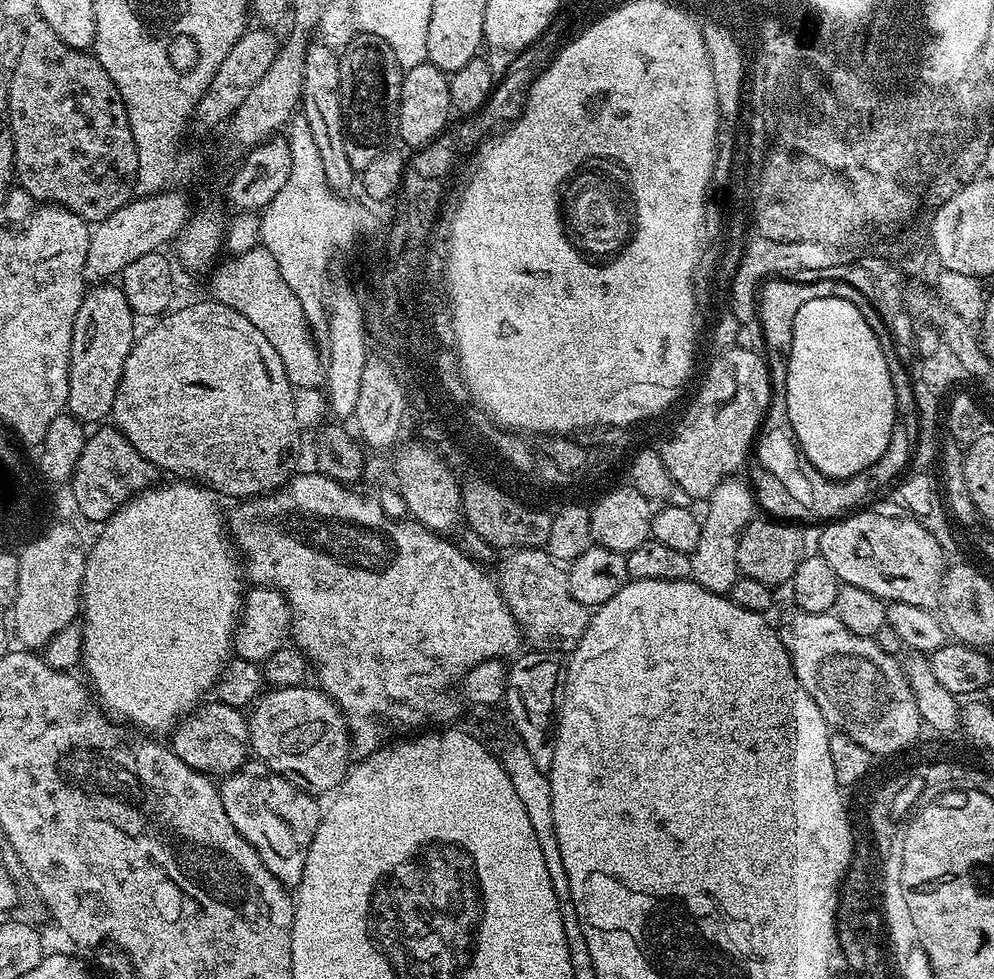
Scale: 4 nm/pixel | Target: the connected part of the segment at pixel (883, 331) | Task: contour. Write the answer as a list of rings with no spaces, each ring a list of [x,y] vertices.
[[[772,278],[767,281],[761,287],[758,293],[758,311],[760,314],[760,332],[764,336],[764,348],[766,349],[766,363],[768,366],[768,377],[772,383],[772,401],[768,403],[768,411],[764,414],[764,422],[760,426],[760,431],[754,441],[755,448],[754,452],[757,460],[754,470],[762,470],[762,474],[770,476],[772,472],[768,468],[772,468],[776,472],[776,440],[790,440],[790,434],[794,432],[788,432],[788,427],[790,426],[790,414],[788,413],[788,407],[786,406],[786,378],[788,377],[788,352],[792,348],[792,326],[793,320],[798,314],[798,310],[802,306],[806,306],[806,302],[810,302],[814,298],[826,298],[827,296],[833,296],[834,298],[842,298],[843,300],[848,300],[854,306],[860,308],[860,313],[862,318],[866,318],[866,322],[870,322],[870,330],[874,330],[874,334],[878,338],[878,346],[882,346],[882,354],[886,357],[886,370],[890,370],[890,382],[894,386],[894,394],[897,395],[899,392],[904,392],[904,396],[908,396],[909,390],[912,388],[913,379],[910,375],[909,369],[904,369],[904,364],[900,361],[900,356],[898,353],[898,345],[892,338],[891,330],[889,330],[886,322],[883,318],[879,316],[878,311],[875,310],[874,306],[870,304],[854,288],[854,286],[848,286],[846,282],[842,281],[832,281],[832,280],[818,280],[813,279],[812,284],[804,284],[808,282],[801,282],[796,278]]]

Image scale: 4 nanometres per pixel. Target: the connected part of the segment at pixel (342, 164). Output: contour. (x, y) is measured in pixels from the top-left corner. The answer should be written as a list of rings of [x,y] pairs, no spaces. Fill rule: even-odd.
[[[327,45],[322,50],[322,56],[307,57],[304,62],[301,81],[301,109],[304,112],[304,126],[310,130],[314,146],[321,155],[322,168],[326,173],[327,185],[333,193],[344,196],[344,182],[357,181],[357,173],[350,166],[346,156],[344,133],[341,130],[340,102],[340,61],[337,53]]]

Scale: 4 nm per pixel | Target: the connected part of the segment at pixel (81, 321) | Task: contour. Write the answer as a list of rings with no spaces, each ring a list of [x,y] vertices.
[[[100,282],[89,287],[74,318],[74,334],[68,367],[67,415],[85,426],[96,426],[112,415],[114,394],[126,366],[126,358],[138,339],[137,317],[119,283]]]

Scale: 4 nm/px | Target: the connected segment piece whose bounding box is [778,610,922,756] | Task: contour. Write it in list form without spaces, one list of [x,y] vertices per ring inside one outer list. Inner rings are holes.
[[[791,611],[781,618],[780,624],[778,620],[780,641],[790,654],[792,669],[798,682],[802,682],[802,690],[814,698],[814,706],[822,710],[822,718],[826,718],[829,729],[841,736],[849,736],[874,756],[886,756],[899,748],[900,744],[911,740],[913,734],[921,735],[922,721],[915,705],[915,694],[897,657],[886,654],[886,650],[882,650],[873,637],[859,636],[846,630],[846,626],[842,626],[832,612],[810,614]]]

